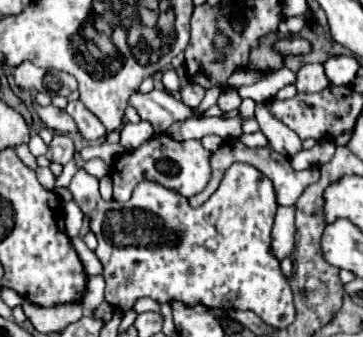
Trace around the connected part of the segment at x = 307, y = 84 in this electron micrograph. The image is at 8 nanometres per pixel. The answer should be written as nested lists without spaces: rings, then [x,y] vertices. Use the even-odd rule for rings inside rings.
[[[308,65],[306,69],[310,69],[308,75],[300,77],[300,79],[296,81],[296,87],[298,87],[300,93],[322,91],[322,89],[326,89],[326,87],[330,85],[330,81],[326,79],[326,73],[324,73],[324,67],[322,67],[322,65]],[[302,79],[304,79],[304,81],[302,81]]]

